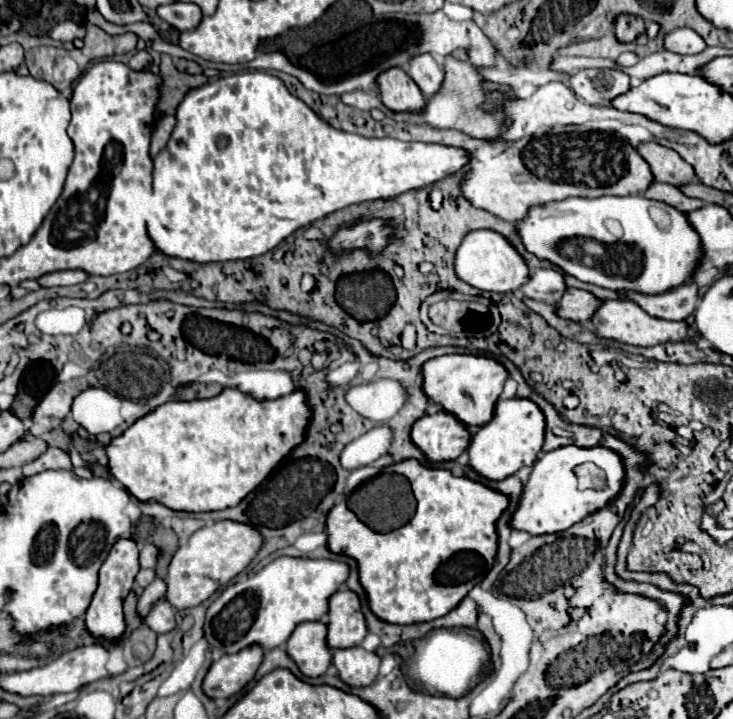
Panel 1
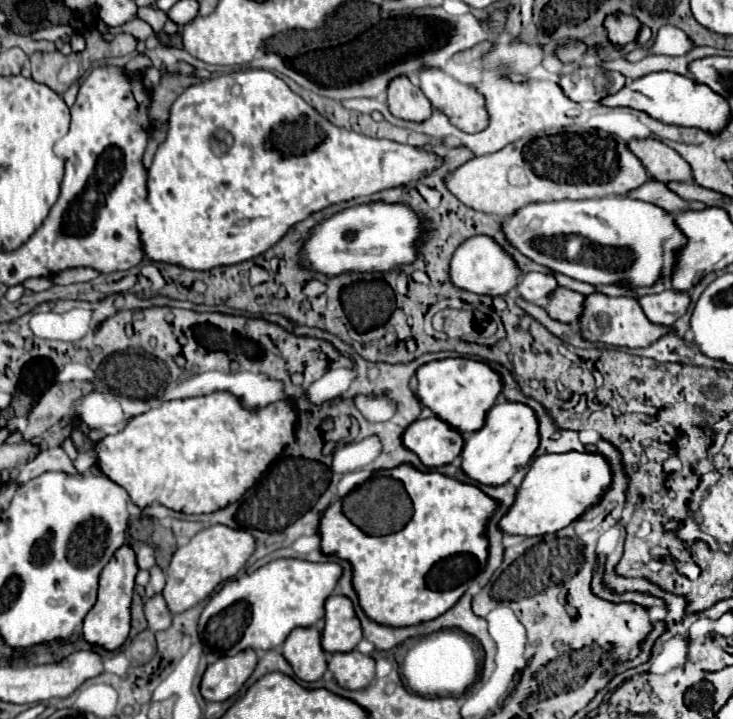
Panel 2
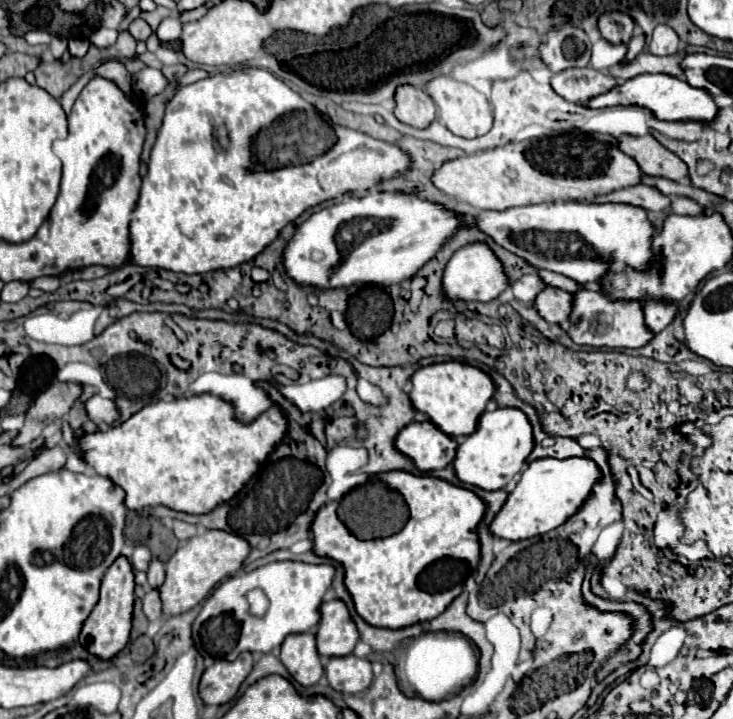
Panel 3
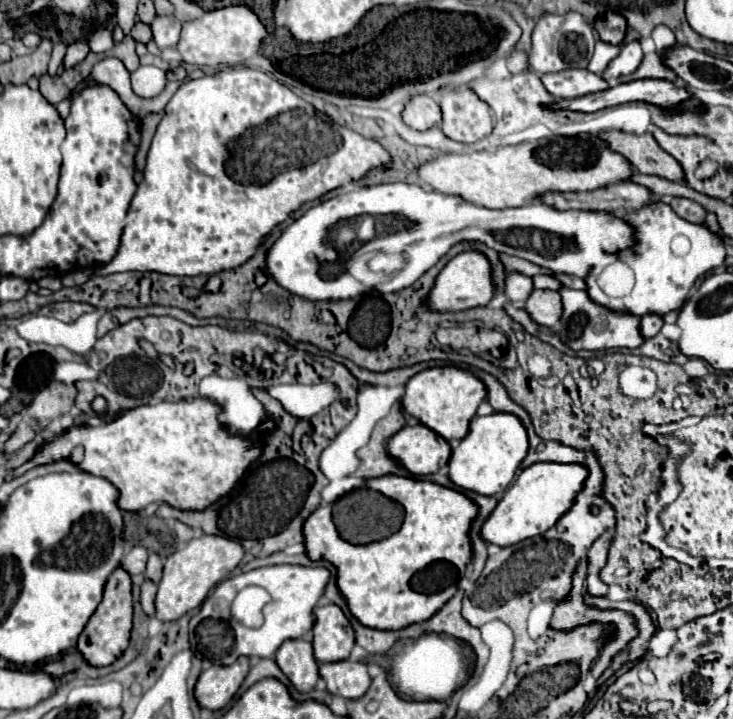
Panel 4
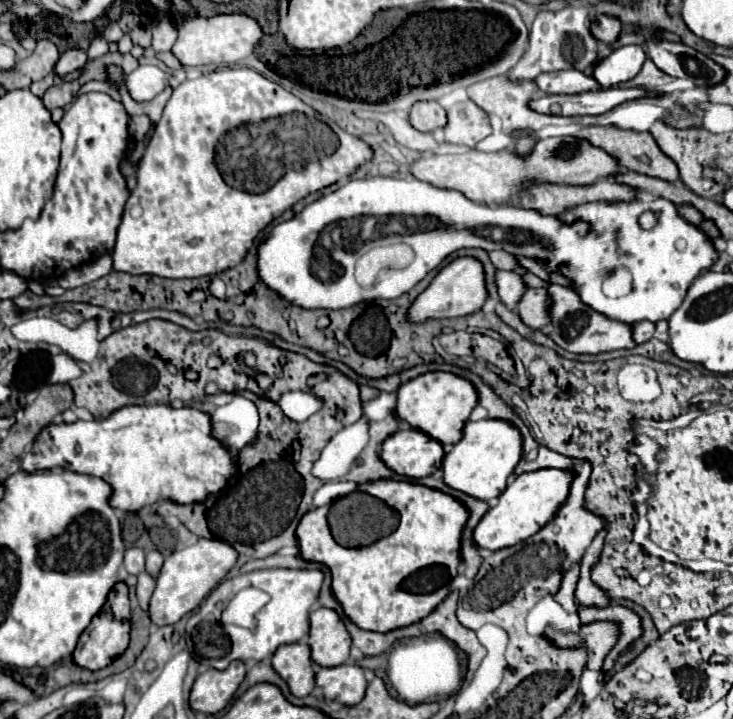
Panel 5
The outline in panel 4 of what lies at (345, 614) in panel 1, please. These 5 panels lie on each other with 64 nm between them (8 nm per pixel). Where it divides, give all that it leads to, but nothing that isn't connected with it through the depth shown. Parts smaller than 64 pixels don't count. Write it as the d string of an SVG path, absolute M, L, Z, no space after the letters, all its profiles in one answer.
M336 604L318 606L314 610L314 656L318 662L338 662L350 656L354 646L354 630L342 608Z

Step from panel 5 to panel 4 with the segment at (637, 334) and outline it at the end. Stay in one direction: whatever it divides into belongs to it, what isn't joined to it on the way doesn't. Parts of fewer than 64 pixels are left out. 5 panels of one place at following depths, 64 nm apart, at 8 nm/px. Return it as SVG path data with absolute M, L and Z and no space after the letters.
M644 314L642 316L642 336L644 338L656 336L662 326L664 326L664 316L660 316L660 314Z

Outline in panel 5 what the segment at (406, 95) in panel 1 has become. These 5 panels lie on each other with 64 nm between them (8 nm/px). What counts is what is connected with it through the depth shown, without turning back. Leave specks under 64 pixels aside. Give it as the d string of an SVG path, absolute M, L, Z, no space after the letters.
M416 102L410 110L410 124L420 132L440 130L446 124L446 110L438 102Z

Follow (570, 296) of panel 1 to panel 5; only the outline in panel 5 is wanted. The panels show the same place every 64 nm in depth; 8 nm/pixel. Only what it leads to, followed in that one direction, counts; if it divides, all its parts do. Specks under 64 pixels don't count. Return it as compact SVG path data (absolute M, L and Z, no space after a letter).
M528 288L528 292L522 296L520 304L516 306L522 320L534 328L540 330L550 324L550 296L546 288Z

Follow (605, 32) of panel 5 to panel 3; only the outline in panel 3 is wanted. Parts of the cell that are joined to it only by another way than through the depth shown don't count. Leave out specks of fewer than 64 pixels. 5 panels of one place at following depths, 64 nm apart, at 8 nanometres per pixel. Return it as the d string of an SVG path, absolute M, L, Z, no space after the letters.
M606 12L600 22L598 28L602 32L602 36L612 42L612 44L622 44L628 42L632 38L634 32L634 20L628 14L622 12Z

